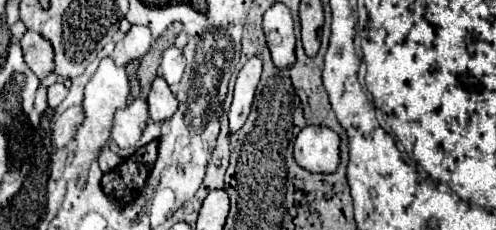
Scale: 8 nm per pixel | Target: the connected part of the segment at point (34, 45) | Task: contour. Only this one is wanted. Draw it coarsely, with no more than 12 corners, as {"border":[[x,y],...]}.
{"border":[[26,30],[20,44],[38,78],[54,72],[54,48],[42,34]]}

